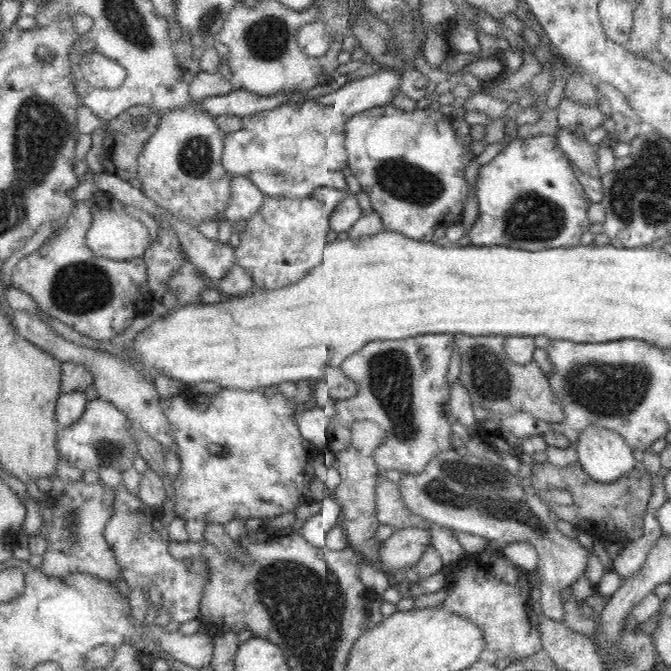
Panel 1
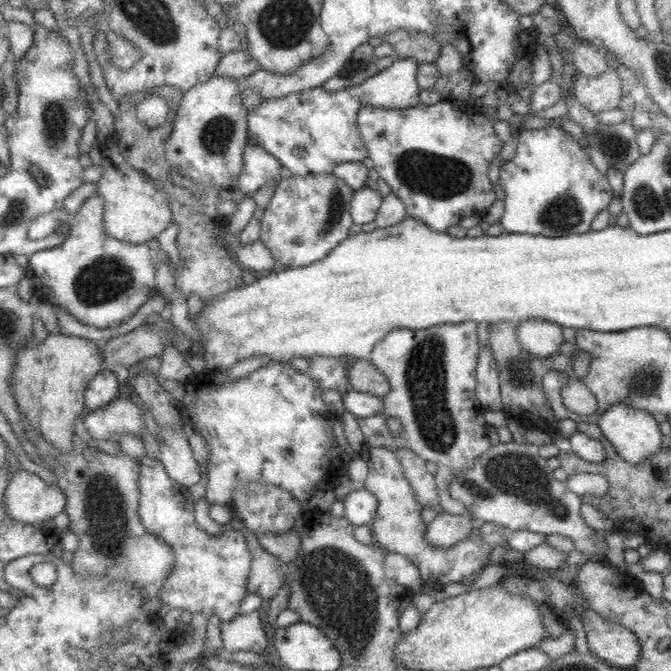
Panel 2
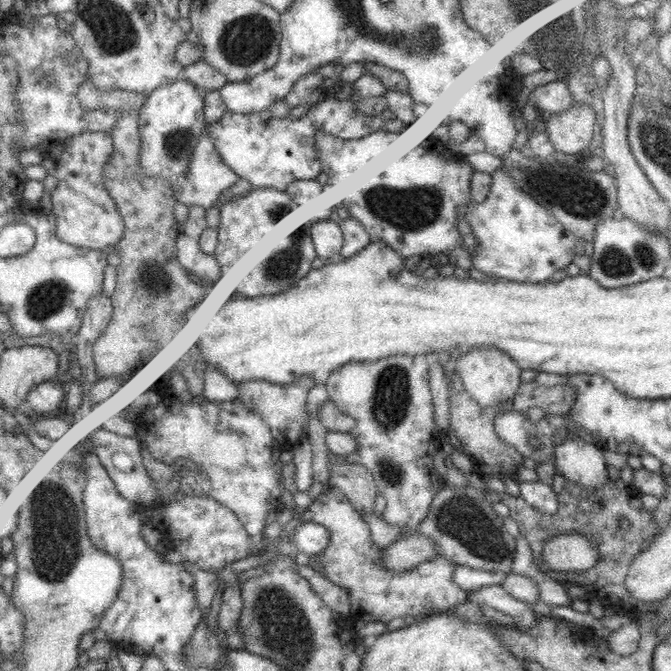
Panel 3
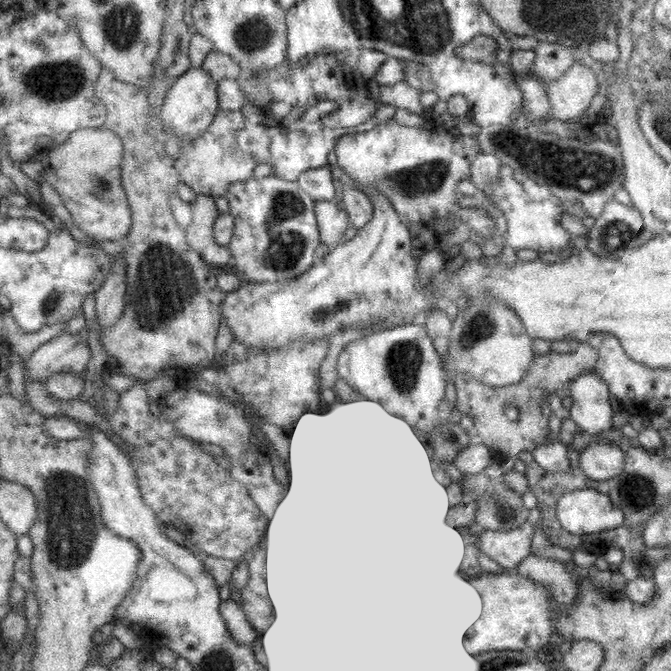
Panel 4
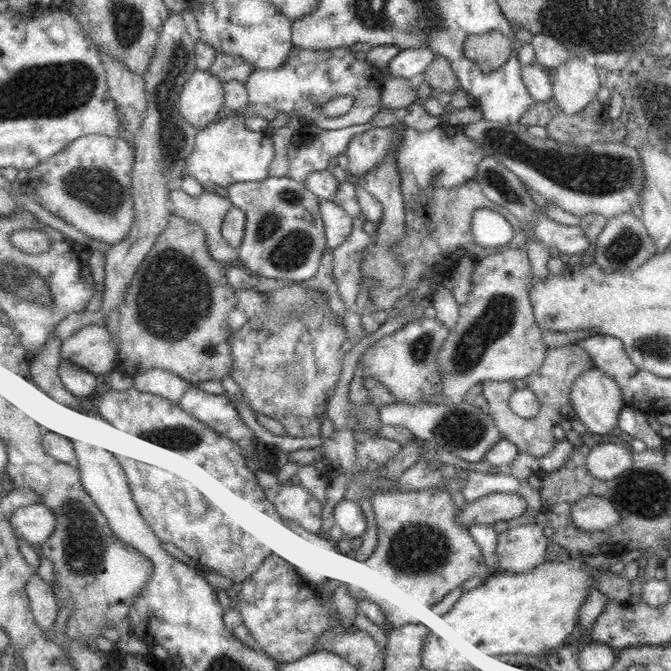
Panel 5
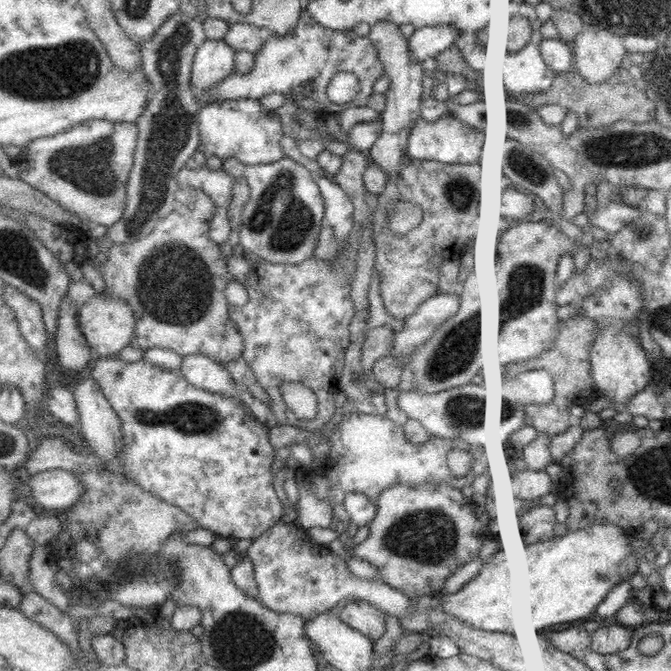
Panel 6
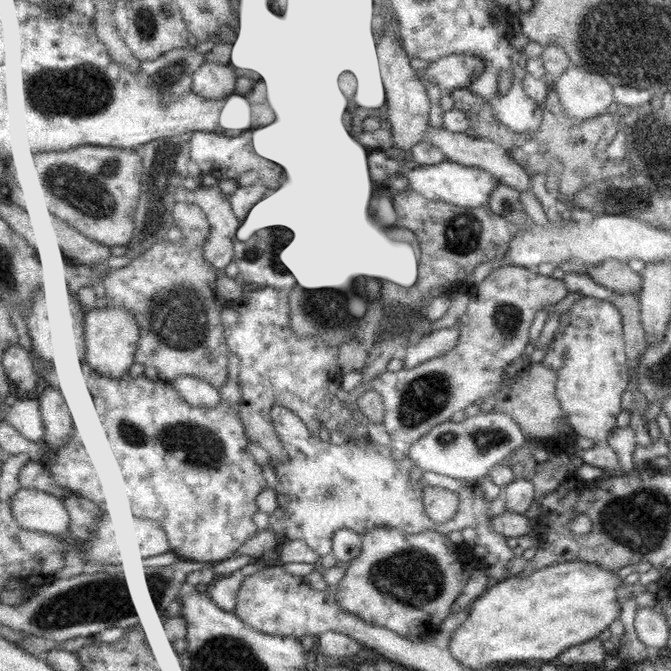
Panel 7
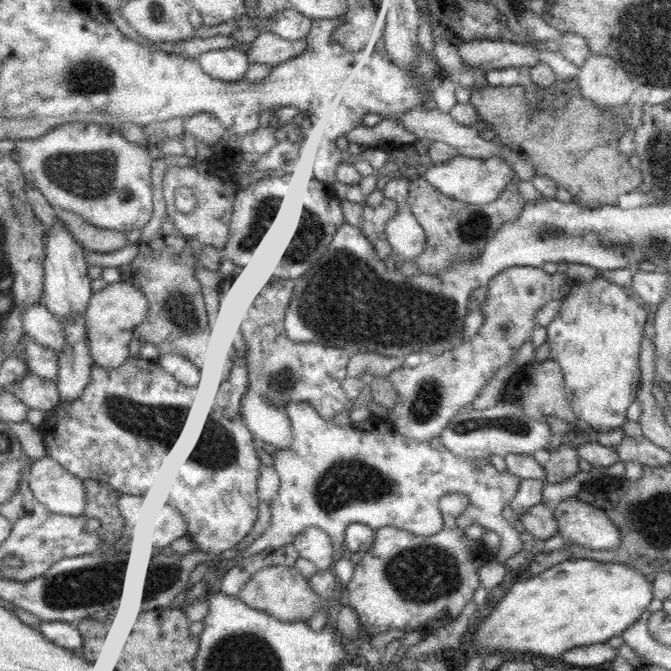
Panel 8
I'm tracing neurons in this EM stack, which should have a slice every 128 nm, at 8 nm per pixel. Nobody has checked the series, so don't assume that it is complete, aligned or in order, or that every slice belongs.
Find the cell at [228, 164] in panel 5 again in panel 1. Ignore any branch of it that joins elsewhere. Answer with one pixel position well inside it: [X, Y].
[247, 199]

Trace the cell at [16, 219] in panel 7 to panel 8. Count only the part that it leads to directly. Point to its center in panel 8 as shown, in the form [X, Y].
[94, 239]

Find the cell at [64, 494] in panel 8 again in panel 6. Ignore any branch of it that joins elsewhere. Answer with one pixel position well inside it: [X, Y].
[56, 491]

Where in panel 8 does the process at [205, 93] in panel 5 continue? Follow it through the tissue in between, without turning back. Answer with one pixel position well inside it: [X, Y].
[229, 65]

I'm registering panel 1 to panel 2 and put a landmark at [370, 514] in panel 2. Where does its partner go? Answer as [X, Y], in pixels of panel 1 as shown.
[339, 519]

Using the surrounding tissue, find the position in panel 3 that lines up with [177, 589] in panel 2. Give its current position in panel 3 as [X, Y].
[120, 611]

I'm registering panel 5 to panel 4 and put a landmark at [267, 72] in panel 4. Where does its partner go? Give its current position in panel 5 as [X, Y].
[270, 78]

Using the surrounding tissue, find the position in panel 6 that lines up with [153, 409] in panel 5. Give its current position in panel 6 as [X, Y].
[156, 390]

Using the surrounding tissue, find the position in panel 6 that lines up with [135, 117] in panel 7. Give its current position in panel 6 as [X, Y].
[132, 95]

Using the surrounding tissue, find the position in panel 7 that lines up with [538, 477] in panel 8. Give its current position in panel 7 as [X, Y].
[523, 482]

